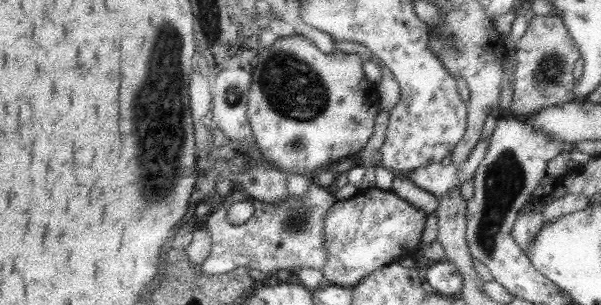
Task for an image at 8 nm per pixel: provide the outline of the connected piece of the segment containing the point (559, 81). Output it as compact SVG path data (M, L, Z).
M533 16L529 22L524 34L517 39L514 50L515 62L514 82L512 84L512 99L510 110L520 119L528 115L535 115L540 109L549 108L557 104L572 102L572 92L574 79L571 70L575 66L575 60L580 57L573 41L565 30L563 21L556 16Z

